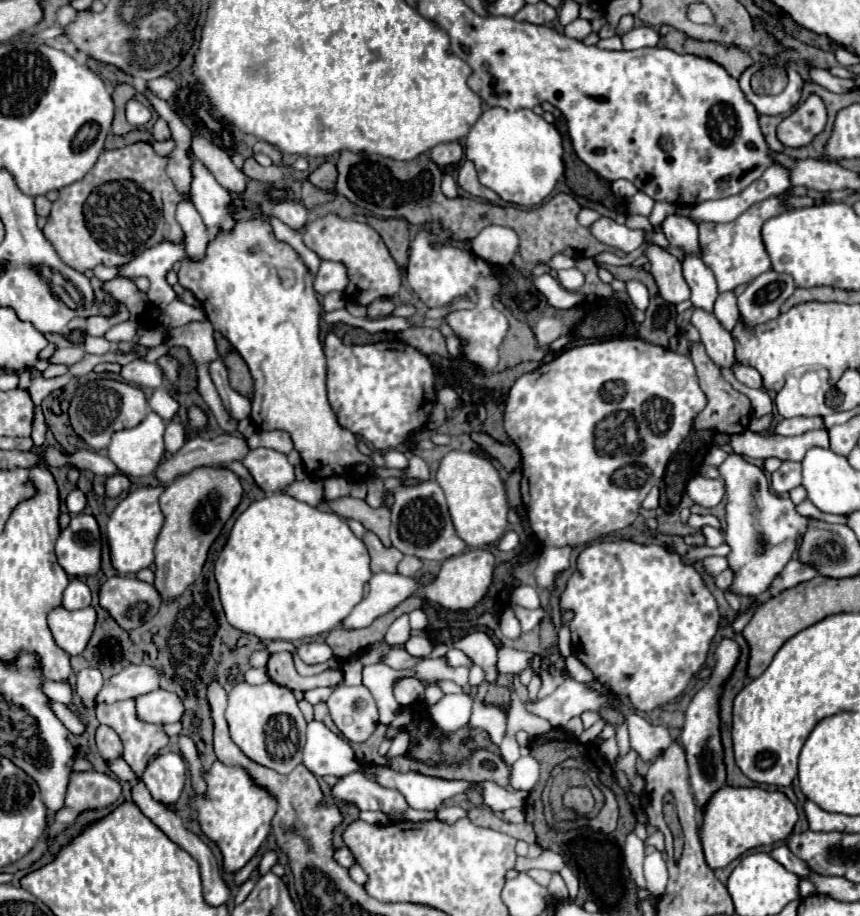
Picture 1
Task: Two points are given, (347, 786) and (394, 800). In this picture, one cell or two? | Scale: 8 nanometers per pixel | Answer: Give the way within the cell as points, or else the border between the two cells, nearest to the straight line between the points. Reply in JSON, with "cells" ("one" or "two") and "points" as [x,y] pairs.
{"cells":"one","points":[[370,788]]}

